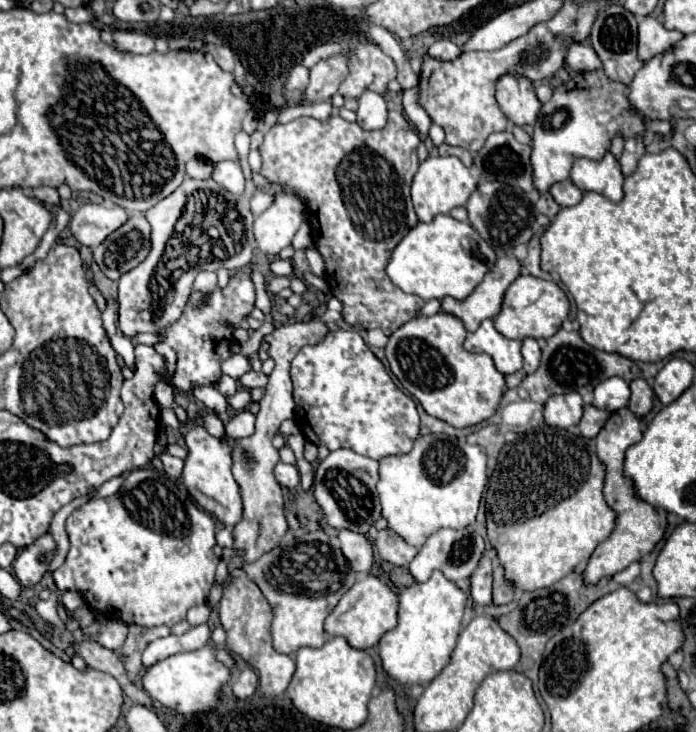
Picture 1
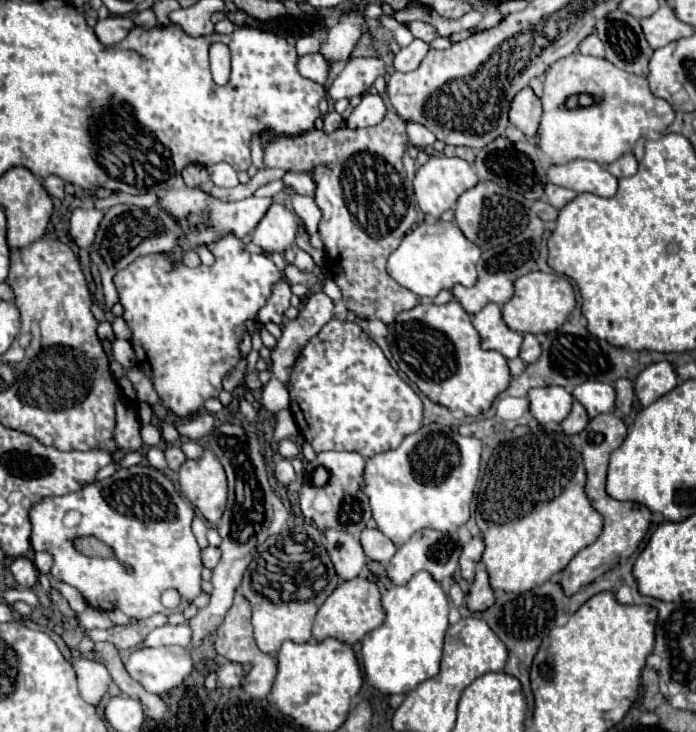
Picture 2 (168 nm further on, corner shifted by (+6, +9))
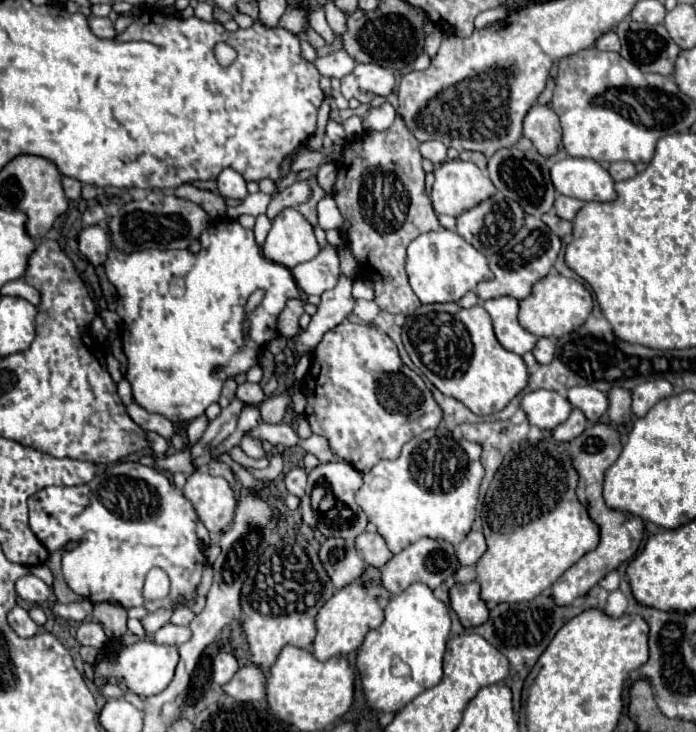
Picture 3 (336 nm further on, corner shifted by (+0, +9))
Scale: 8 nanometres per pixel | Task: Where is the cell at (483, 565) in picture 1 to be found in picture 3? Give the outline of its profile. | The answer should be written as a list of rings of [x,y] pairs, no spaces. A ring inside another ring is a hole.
[[[471,531],[471,533],[457,545],[457,557],[459,557],[459,563],[461,563],[463,567],[475,565],[485,551],[487,551],[485,537],[483,537],[483,533],[479,533],[479,531]]]

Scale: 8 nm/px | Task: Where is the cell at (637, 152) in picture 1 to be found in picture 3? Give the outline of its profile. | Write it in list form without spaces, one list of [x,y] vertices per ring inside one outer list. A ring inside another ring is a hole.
[[[619,161],[619,163],[611,163],[609,167],[609,173],[615,181],[625,181],[625,179],[631,179],[637,175],[637,169],[633,163],[627,163],[627,161]]]

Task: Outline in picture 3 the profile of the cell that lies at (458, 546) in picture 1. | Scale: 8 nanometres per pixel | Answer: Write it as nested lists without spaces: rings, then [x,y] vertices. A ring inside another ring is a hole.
[[[423,537],[419,541],[415,541],[413,545],[409,545],[407,549],[403,549],[401,553],[397,553],[383,569],[381,569],[381,581],[385,585],[385,589],[393,595],[397,595],[399,591],[405,591],[411,583],[415,581],[423,581],[427,583],[431,589],[437,589],[447,577],[455,575],[455,571],[459,569],[459,561],[457,561],[457,551],[453,543],[447,541],[437,541],[437,539],[429,539]]]

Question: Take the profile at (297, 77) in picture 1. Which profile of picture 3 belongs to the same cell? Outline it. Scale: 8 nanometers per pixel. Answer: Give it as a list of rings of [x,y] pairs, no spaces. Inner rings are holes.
[[[333,51],[325,57],[317,57],[313,61],[313,65],[317,67],[319,75],[323,77],[329,77],[329,79],[343,79],[345,75],[349,75],[355,67],[355,61],[353,57],[347,55],[347,51]]]

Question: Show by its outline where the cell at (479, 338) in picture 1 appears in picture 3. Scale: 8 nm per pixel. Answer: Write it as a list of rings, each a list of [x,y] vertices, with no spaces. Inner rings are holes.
[[[497,297],[491,301],[483,303],[485,311],[491,315],[493,329],[497,341],[507,349],[517,355],[523,355],[533,349],[537,337],[529,331],[525,331],[519,321],[517,321],[517,309],[519,301],[511,297]]]

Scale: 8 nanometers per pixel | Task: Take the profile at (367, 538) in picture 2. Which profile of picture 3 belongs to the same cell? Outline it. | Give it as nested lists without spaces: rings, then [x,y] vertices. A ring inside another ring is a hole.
[[[361,533],[355,543],[363,555],[363,559],[373,567],[383,567],[391,557],[391,549],[387,547],[385,539],[379,533]]]

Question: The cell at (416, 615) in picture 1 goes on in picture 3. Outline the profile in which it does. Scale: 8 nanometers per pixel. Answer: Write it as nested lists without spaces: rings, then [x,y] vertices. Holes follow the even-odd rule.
[[[413,583],[403,593],[391,597],[385,607],[385,621],[379,629],[367,633],[357,655],[357,669],[369,705],[377,711],[397,713],[419,693],[435,687],[443,677],[443,655],[449,633],[449,607],[425,583]]]

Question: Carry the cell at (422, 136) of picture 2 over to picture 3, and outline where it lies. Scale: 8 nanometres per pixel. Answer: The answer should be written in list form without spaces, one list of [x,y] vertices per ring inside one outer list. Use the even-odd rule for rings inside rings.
[[[423,141],[419,145],[419,151],[421,151],[423,157],[433,161],[435,165],[439,165],[439,163],[443,163],[447,159],[447,147],[441,141]]]

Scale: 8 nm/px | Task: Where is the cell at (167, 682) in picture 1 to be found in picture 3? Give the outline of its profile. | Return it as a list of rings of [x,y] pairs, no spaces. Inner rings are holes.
[[[137,641],[135,645],[129,647],[121,647],[121,651],[117,653],[117,657],[113,659],[103,659],[97,663],[97,673],[101,677],[113,677],[119,683],[123,683],[129,691],[141,695],[141,697],[149,697],[149,695],[157,695],[161,693],[173,679],[175,667],[179,661],[179,651],[177,647],[165,647],[165,645],[157,645],[153,641]]]

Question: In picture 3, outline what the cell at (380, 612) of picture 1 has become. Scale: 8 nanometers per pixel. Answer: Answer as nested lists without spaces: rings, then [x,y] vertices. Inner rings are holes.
[[[359,581],[339,589],[317,615],[317,635],[313,641],[313,655],[319,661],[327,661],[333,655],[349,655],[359,649],[365,635],[383,623],[383,609],[375,597],[367,593],[367,587]]]

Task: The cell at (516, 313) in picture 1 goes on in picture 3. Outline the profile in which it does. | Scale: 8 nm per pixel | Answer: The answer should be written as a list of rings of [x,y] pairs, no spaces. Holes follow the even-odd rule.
[[[549,273],[539,279],[531,293],[519,301],[519,323],[537,337],[561,337],[583,325],[593,309],[591,293],[575,279],[567,279],[559,273]]]

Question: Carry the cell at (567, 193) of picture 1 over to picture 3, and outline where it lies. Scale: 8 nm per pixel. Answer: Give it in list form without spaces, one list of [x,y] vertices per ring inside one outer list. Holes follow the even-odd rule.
[[[557,193],[555,197],[555,215],[559,215],[561,219],[567,219],[567,221],[573,221],[573,217],[577,215],[577,211],[583,207],[585,203],[581,199],[575,199],[575,197],[567,197],[567,195],[561,195]]]

